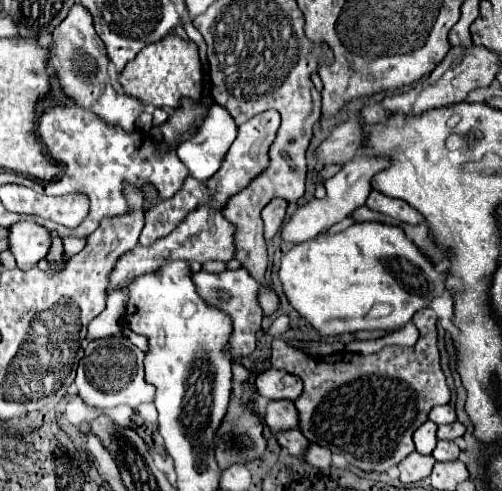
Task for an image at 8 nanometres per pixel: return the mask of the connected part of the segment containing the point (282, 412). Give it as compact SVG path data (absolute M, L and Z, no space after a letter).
M271 401L265 411L265 423L273 433L299 427L299 411L293 401Z

